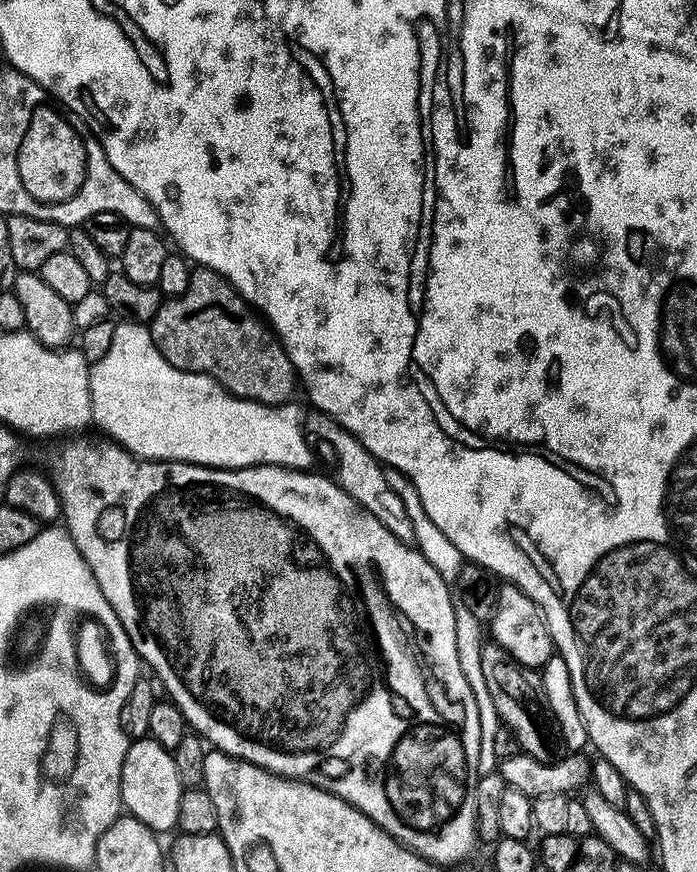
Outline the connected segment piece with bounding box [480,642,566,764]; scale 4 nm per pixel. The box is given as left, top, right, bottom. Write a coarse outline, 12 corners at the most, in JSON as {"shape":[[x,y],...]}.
{"shape":[[488,642],[480,676],[524,756],[555,764],[560,727],[537,669]]}

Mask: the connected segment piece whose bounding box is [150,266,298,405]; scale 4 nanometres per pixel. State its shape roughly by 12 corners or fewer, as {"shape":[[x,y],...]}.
{"shape":[[191,270],[150,325],[162,358],[289,403],[295,366],[225,276]]}

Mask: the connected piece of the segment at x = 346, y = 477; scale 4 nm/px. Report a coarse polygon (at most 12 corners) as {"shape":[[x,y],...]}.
{"shape":[[309,415],[306,428],[336,451],[334,479],[394,538],[413,523],[389,473],[341,424]]}

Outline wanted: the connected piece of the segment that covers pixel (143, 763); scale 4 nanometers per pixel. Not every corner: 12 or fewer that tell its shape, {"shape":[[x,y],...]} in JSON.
{"shape":[[133,740],[120,775],[127,815],[173,831],[181,794],[172,754]]}

